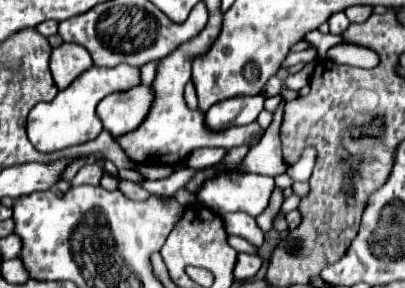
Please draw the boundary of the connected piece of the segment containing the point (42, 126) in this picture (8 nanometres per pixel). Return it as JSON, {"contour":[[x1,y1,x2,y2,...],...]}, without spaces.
{"contour":[[119,64,113,68,93,66,89,72,83,72,69,88,61,90,53,102,41,102,29,112,27,136,31,144,39,152,57,152,57,150,93,140,103,130,101,120,95,112,97,104,113,92,123,92,139,84,141,84,141,70,135,66,129,66,129,64]]}

